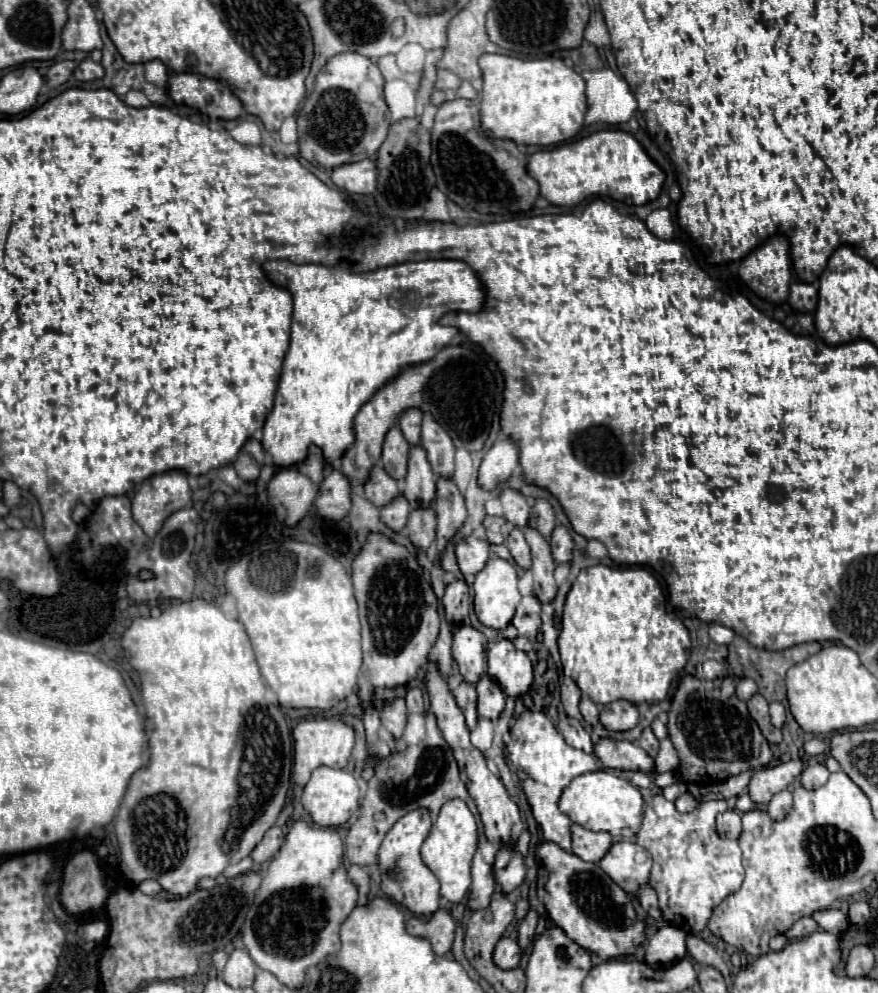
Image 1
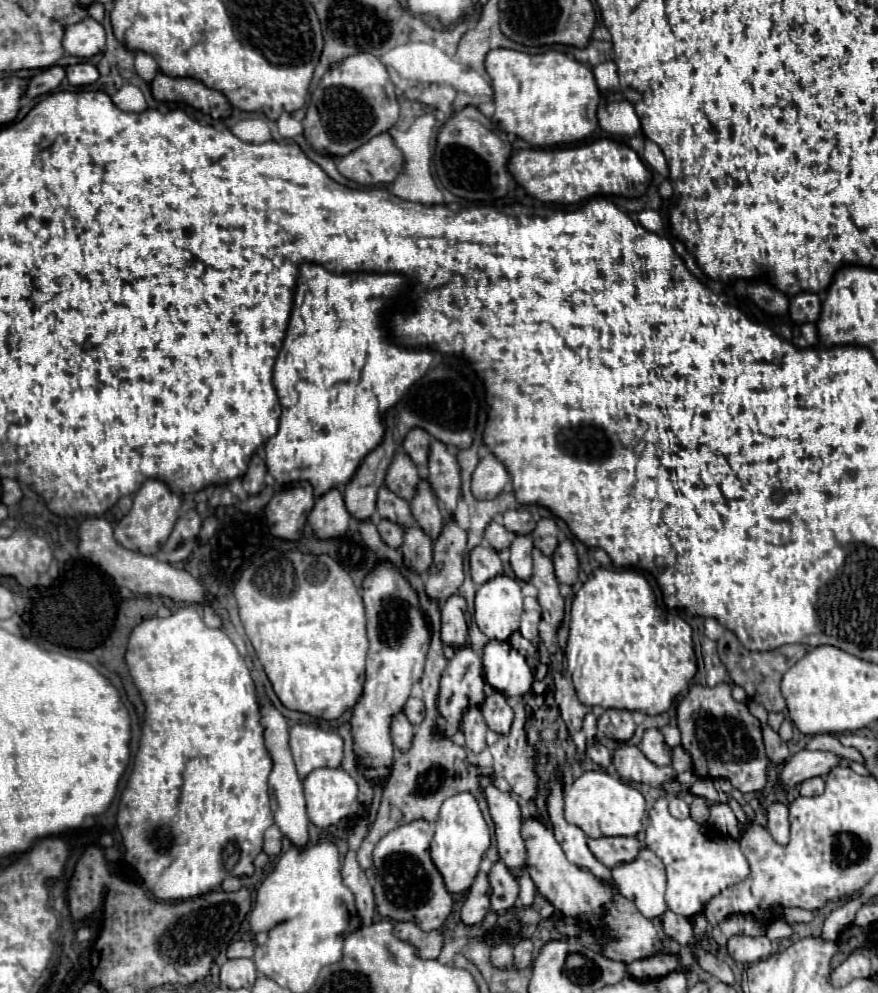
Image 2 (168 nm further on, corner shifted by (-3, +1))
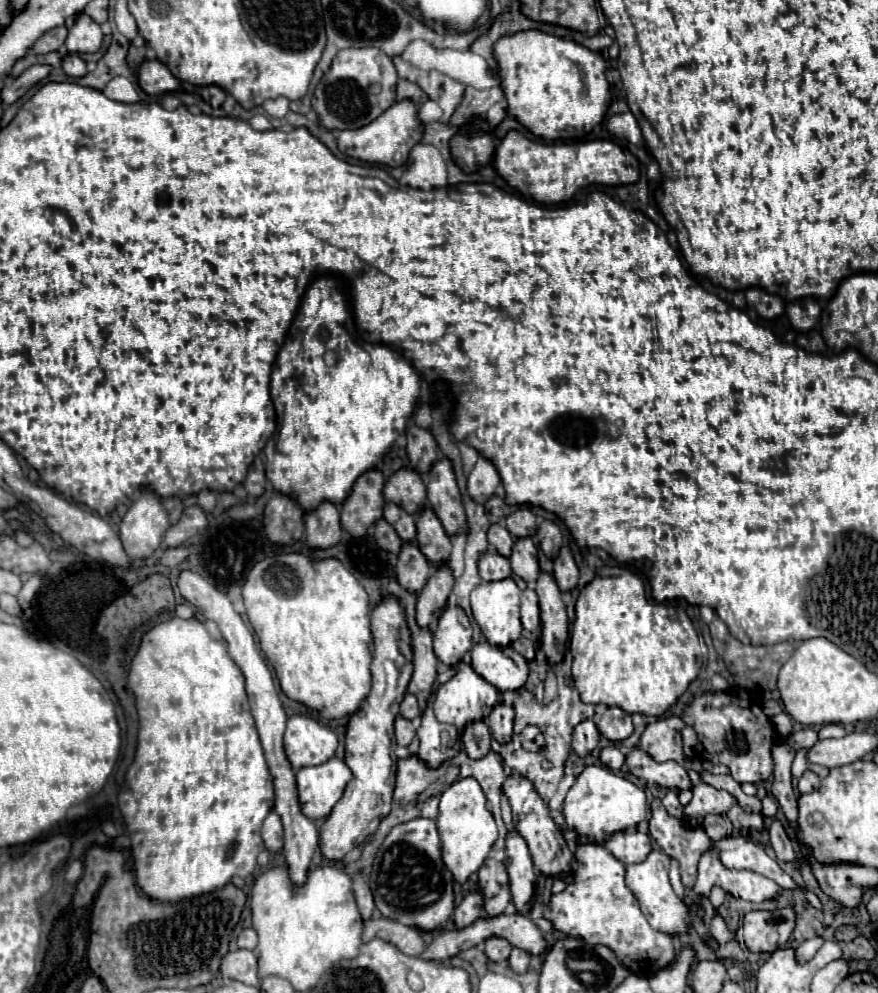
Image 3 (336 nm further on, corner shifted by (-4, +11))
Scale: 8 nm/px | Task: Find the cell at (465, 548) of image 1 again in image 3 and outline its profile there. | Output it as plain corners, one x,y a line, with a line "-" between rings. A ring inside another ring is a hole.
487,551
479,559
479,575
483,581
501,581
511,577
511,565
509,559
501,557
495,551

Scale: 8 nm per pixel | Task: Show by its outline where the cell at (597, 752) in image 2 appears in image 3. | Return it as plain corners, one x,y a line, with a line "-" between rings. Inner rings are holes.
615,745
601,749
599,759
601,759
601,763
603,763
605,767
609,767
611,771
619,771
619,769
625,765
625,755
623,755

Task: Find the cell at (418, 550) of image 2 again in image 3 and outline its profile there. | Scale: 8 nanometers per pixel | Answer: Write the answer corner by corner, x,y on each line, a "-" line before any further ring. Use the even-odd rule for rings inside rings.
405,543
395,567
397,581
409,593
419,593
429,577
429,561
415,543

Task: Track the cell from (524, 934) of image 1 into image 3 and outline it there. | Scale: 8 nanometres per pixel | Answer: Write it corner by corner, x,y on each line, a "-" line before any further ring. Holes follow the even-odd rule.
513,949
507,961
509,961
509,967
515,973
525,973
529,969
529,955
525,951
521,951
521,949

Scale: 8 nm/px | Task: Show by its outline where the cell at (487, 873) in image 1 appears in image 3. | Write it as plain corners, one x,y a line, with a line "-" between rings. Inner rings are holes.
479,891
467,895
461,901
461,905
455,909
455,915
453,915
455,927
457,929
465,929
467,925
475,923
481,917
481,907
483,907
483,895

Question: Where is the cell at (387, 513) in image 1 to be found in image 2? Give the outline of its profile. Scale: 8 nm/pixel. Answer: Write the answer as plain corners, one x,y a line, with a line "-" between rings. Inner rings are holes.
382,519
378,523
378,533
390,547
400,547
404,541
404,527
400,523
394,523
390,519

